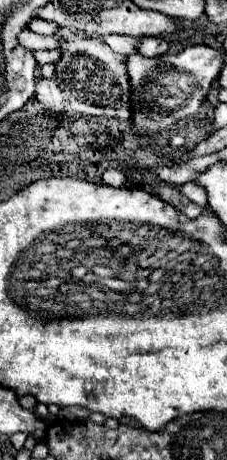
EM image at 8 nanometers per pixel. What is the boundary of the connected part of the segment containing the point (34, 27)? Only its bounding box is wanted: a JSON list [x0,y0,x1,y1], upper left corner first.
[27,17,59,35]

